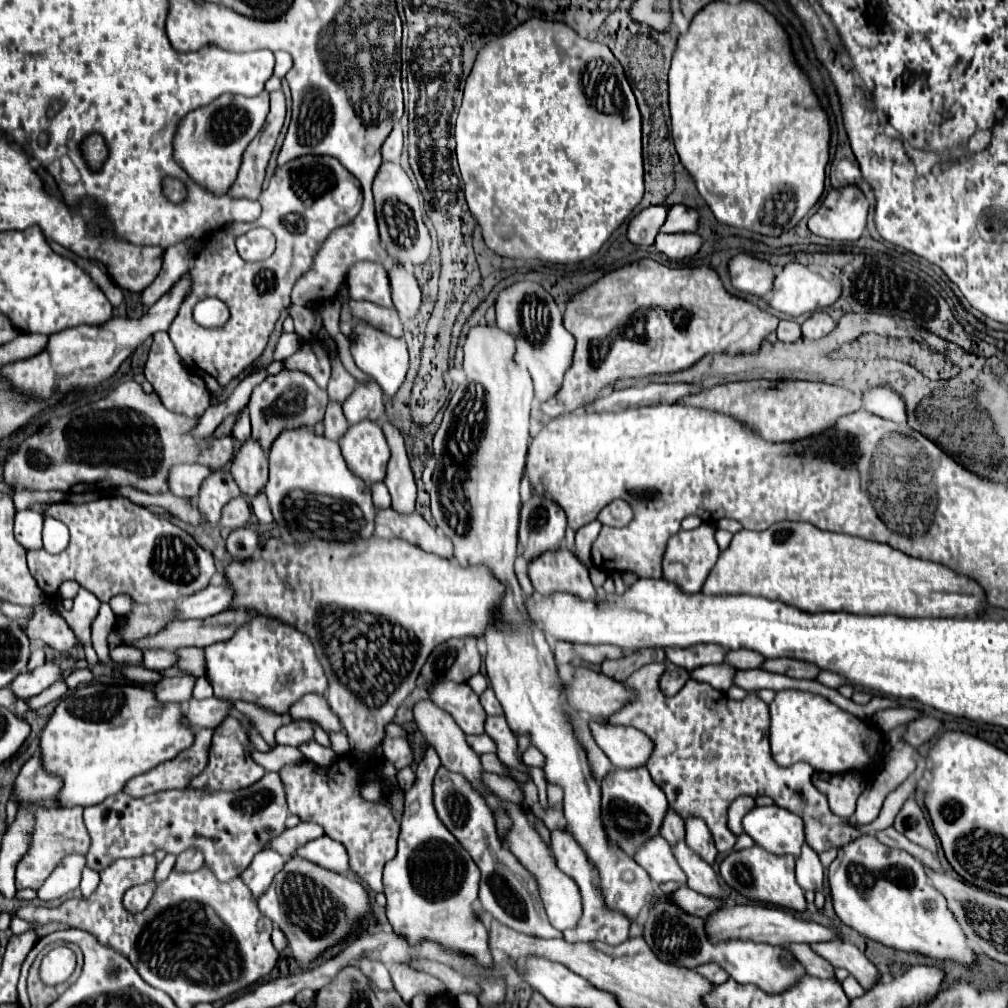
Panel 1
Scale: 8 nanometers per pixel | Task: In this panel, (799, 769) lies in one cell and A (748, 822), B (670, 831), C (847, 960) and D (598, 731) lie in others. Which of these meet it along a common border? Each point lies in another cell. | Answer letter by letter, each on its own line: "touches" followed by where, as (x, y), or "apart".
A: touches (795, 815)
B: touches (676, 812)
C: apart
D: touches (639, 731)

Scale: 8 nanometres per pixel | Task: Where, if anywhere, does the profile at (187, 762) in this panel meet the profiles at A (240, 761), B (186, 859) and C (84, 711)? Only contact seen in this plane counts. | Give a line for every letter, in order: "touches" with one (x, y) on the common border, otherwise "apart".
A: touches (208, 758)
B: apart
C: touches (162, 763)

